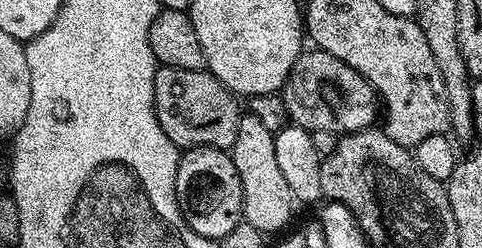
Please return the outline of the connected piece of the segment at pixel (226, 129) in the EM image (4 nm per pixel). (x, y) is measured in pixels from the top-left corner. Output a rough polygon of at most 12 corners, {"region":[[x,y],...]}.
{"region":[[159,65],[154,111],[179,148],[236,140],[239,99],[209,70]]}

